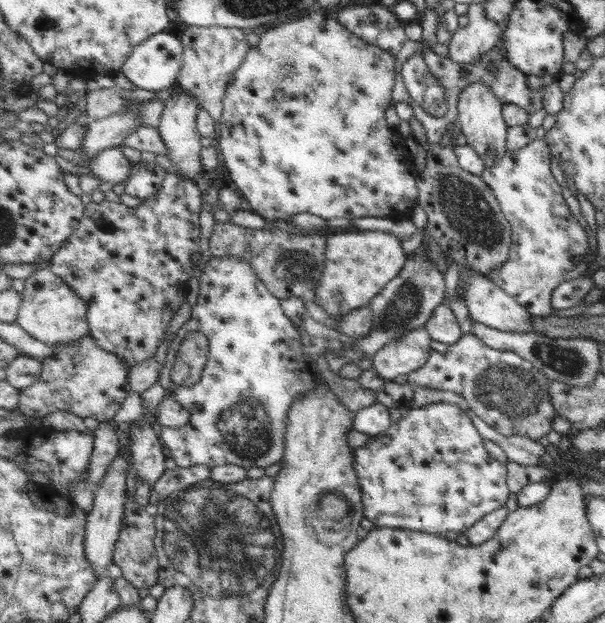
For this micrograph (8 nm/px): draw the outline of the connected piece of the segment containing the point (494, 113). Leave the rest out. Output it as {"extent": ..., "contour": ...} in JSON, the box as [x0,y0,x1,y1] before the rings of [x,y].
{"extent":[458,82,510,167],"contour":[[[483,82],[469,84],[469,87],[466,87],[459,96],[458,121],[462,128],[462,135],[465,136],[467,144],[484,160],[487,167],[496,166],[509,151],[510,126],[502,114],[504,106],[505,104],[500,102],[494,89]]]}

